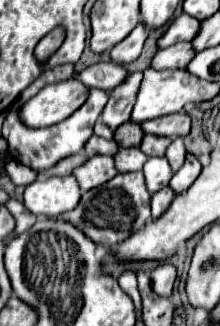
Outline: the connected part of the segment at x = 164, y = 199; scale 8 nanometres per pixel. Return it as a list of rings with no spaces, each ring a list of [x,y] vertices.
[[[167,187],[167,189],[161,189],[159,193],[155,193],[153,195],[153,199],[151,199],[151,209],[153,209],[153,219],[157,219],[157,217],[161,217],[161,213],[165,213],[167,209],[169,209],[169,205],[171,205],[171,201],[173,201],[173,193],[171,193],[171,189]]]

